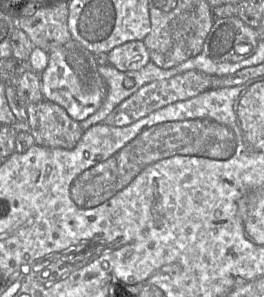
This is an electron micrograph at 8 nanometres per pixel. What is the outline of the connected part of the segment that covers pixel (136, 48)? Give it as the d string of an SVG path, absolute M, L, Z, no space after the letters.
M134 40L113 48L108 52L108 60L122 72L138 71L150 61L150 55L143 40Z

